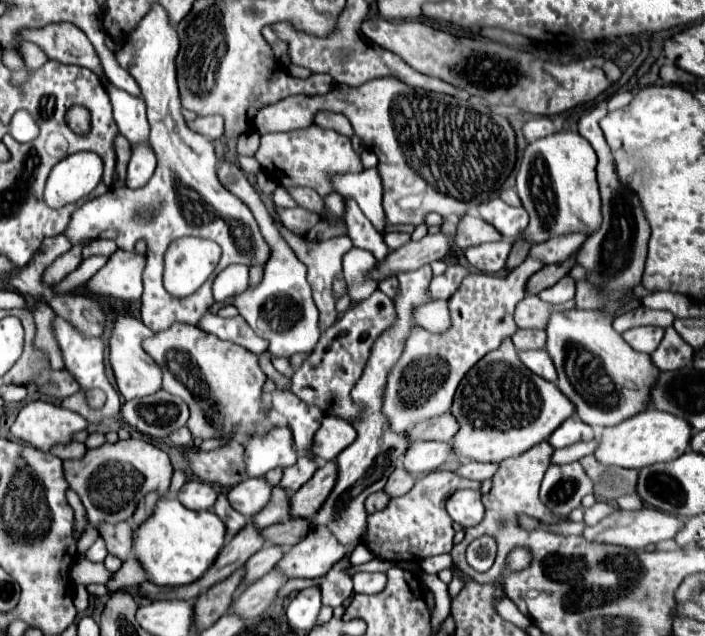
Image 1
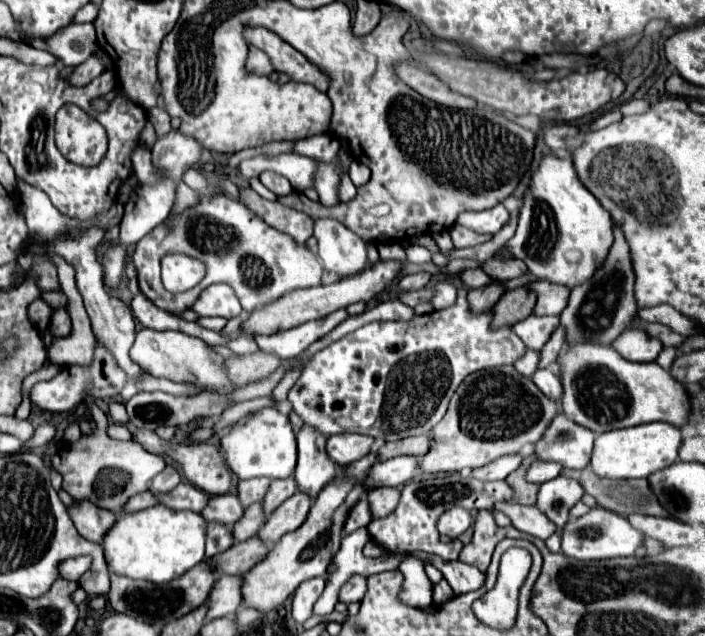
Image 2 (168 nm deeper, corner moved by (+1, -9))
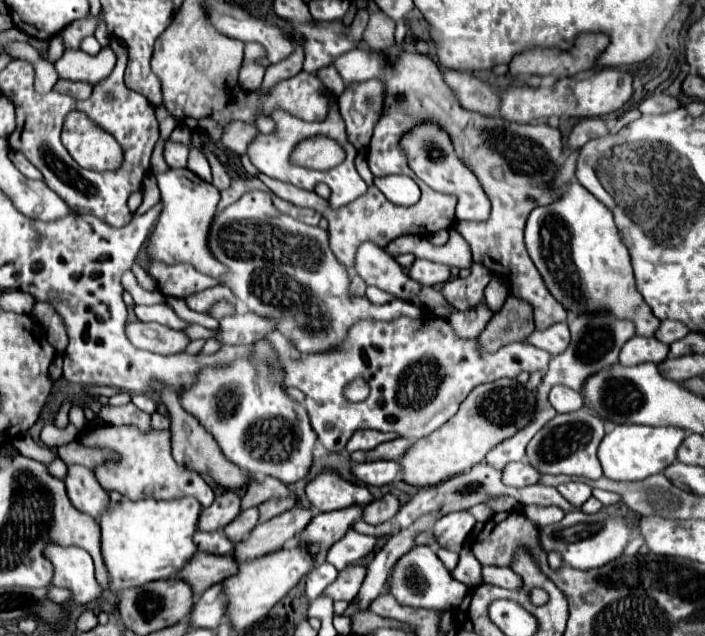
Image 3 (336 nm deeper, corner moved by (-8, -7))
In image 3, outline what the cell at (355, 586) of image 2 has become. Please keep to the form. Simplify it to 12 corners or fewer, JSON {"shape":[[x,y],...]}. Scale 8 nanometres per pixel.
{"shape":[[363,564],[339,572],[325,590],[333,600],[351,602],[365,580]]}

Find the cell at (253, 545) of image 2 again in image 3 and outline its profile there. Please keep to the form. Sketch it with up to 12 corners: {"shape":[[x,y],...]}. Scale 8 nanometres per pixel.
{"shape":[[199,552],[179,576],[195,596],[233,576],[233,554]]}

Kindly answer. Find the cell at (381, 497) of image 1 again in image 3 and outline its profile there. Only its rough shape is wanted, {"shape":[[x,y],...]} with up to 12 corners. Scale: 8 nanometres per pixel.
{"shape":[[363,506],[317,514],[303,530],[303,542],[325,550],[363,518]]}

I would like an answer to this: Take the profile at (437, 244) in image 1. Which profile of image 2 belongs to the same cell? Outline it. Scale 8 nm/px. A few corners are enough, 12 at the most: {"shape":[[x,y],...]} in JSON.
{"shape":[[376,262],[332,284],[288,292],[242,322],[254,338],[368,302],[402,262]]}

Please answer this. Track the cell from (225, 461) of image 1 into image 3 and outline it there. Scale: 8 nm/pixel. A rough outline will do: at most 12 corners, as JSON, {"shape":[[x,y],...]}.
{"shape":[[103,406],[99,418],[111,426],[151,430],[151,416],[135,408]]}

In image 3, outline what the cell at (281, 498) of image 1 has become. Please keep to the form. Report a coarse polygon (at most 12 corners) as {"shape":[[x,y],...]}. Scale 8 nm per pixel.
{"shape":[[257,508],[243,510],[223,528],[227,538],[237,544],[259,524]]}

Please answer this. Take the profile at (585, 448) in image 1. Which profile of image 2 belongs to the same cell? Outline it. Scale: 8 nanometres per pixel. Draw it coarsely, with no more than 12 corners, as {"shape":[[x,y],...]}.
{"shape":[[532,462],[526,480],[542,484],[556,478],[562,466],[556,462]]}

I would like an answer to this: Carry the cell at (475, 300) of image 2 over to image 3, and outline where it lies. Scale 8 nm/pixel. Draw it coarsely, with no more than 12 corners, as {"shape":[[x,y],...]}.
{"shape":[[487,302],[451,314],[457,336],[475,338],[493,316]]}

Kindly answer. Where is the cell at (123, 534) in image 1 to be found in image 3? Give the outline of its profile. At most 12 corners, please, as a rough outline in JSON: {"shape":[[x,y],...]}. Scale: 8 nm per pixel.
{"shape":[[85,466],[63,482],[71,504],[97,520],[111,506],[107,490]]}

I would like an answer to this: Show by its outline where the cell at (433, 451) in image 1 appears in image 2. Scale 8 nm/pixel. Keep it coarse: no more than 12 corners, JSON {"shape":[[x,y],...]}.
{"shape":[[418,458],[376,462],[368,480],[378,486],[400,486],[420,474]]}

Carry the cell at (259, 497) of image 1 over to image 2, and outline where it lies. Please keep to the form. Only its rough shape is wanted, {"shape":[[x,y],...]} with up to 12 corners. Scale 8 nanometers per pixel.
{"shape":[[234,494],[212,496],[202,518],[232,526],[244,508]]}

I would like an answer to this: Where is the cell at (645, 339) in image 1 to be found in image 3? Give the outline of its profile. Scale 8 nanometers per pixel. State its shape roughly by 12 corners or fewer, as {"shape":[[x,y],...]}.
{"shape":[[633,336],[619,354],[619,362],[663,362],[669,346],[657,338]]}

